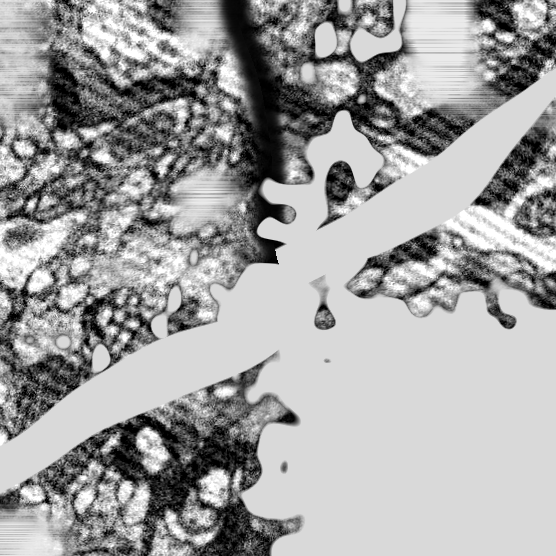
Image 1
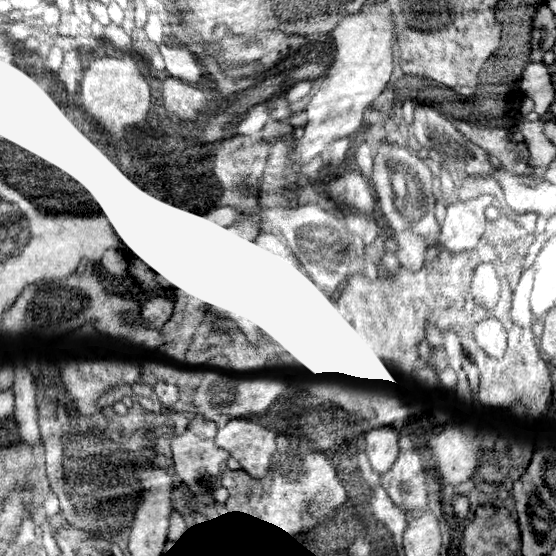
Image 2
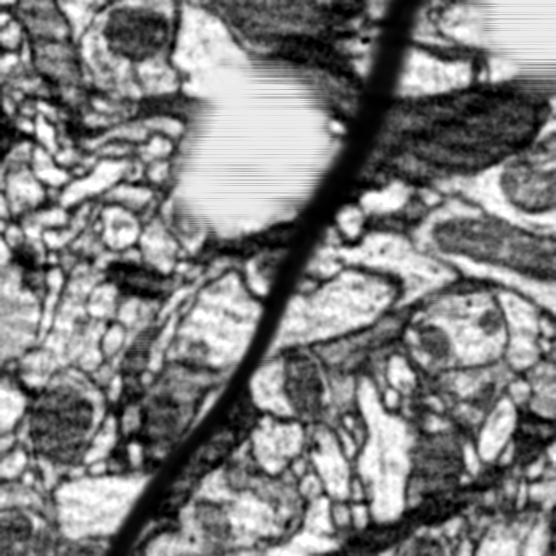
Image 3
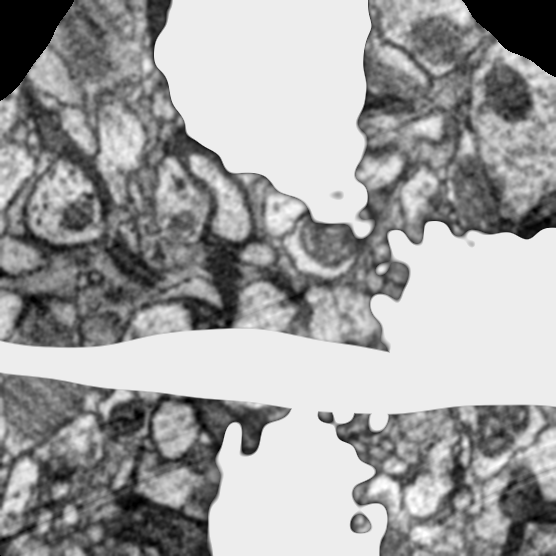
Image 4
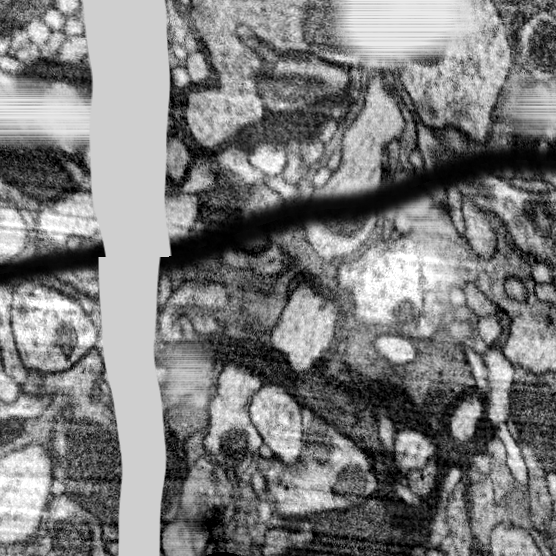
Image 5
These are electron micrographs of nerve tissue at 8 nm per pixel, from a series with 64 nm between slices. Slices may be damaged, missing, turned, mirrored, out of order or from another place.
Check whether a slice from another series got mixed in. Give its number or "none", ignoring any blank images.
none

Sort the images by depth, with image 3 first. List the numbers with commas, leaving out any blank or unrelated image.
3, 2, 1, 5, 4

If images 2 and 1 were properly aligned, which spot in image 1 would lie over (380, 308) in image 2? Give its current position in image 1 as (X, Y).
(206, 263)

